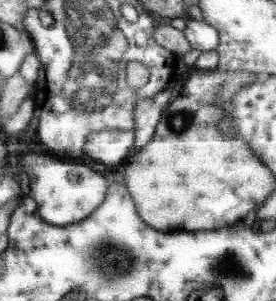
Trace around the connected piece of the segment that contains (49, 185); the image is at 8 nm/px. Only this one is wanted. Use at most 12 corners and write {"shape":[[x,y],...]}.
{"shape":[[23,159],[24,197],[49,225],[86,220],[107,179],[85,165]]}

